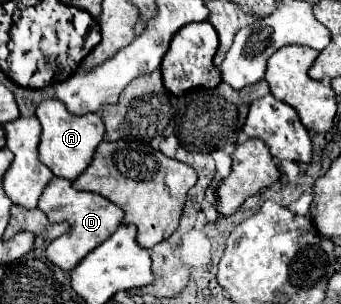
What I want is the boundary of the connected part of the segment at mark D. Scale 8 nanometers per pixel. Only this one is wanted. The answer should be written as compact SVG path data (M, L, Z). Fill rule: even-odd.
M57 177L51 181L51 185L45 187L45 193L41 195L39 201L39 209L45 211L49 221L67 221L71 225L71 229L65 235L57 237L45 251L47 259L65 271L71 271L73 265L77 265L87 257L87 253L91 253L105 239L109 239L123 221L123 211L117 205L113 205L109 199L97 193L77 191L71 187L67 179L57 179Z

